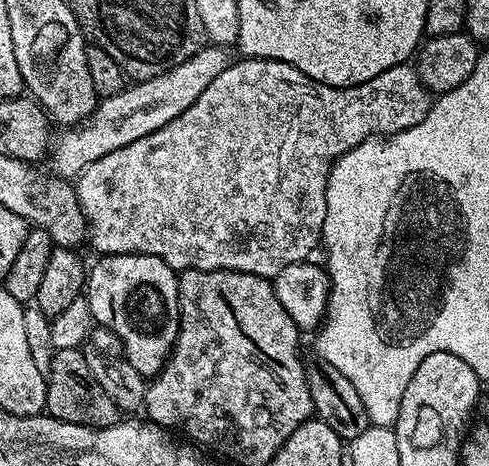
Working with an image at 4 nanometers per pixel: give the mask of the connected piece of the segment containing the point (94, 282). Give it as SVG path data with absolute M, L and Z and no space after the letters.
M103 254L98 259L95 265L90 265L85 289L91 319L98 327L113 330L117 338L121 338L123 356L133 366L133 370L142 376L154 378L167 363L175 348L175 339L179 337L179 276L176 269L161 262L161 258L149 254Z

